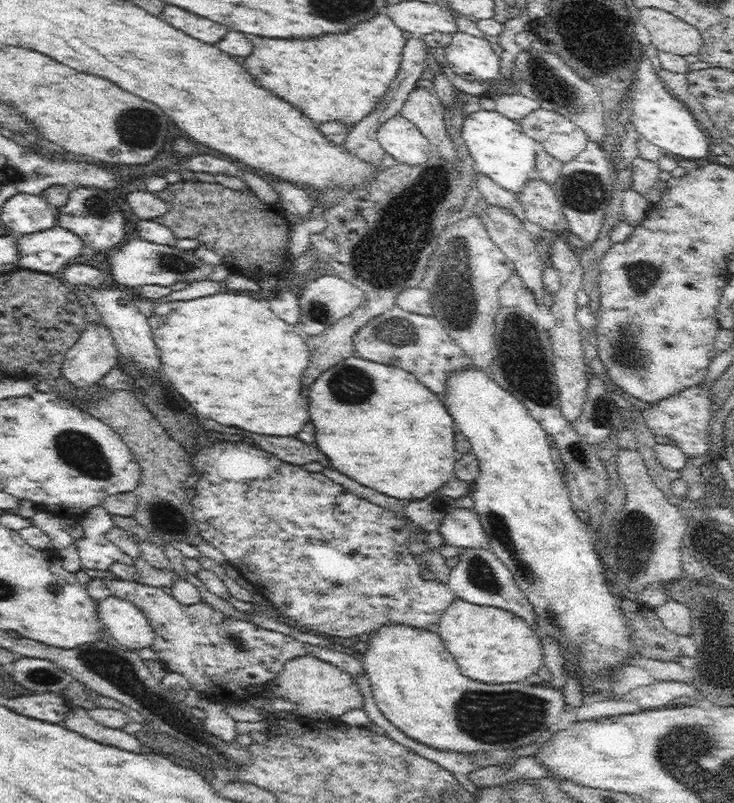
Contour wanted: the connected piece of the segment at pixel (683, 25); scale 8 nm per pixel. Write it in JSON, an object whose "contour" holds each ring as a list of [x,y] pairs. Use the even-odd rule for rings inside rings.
{"contour":[[[644,7],[639,10],[639,16],[639,22],[650,34],[652,50],[686,56],[696,55],[703,47],[701,32],[668,11]]]}

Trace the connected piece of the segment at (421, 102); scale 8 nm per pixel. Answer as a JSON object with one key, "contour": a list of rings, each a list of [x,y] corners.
{"contour":[[[414,87],[400,114],[420,129],[444,162],[456,162],[456,147],[445,125],[445,110],[433,91]]]}

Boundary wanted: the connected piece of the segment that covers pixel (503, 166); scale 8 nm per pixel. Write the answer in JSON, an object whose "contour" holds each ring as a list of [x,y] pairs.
{"contour":[[[480,109],[465,118],[462,136],[477,170],[502,188],[517,194],[535,175],[536,153],[540,147],[538,142],[522,130],[518,121],[502,116],[495,109]]]}

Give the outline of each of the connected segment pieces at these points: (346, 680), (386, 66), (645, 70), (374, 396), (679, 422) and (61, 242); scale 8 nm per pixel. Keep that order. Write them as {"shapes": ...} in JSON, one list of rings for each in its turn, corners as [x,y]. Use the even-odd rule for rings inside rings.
{"shapes":[[[[311,654],[294,658],[284,664],[278,676],[262,691],[266,699],[283,698],[296,704],[294,711],[302,718],[330,721],[353,708],[363,708],[364,699],[354,677],[327,661]]],[[[380,10],[367,21],[352,27],[344,34],[324,34],[320,38],[254,38],[254,52],[244,60],[248,72],[258,76],[260,84],[276,92],[286,102],[298,106],[316,122],[340,120],[352,128],[361,118],[367,117],[380,106],[384,94],[398,74],[401,56],[406,44],[403,30],[390,19],[386,10]]],[[[645,49],[635,72],[630,102],[632,115],[629,120],[640,136],[660,146],[665,153],[671,152],[677,158],[700,160],[707,156],[712,140],[690,110],[670,92],[670,87],[658,76],[656,65],[652,52]]],[[[358,356],[346,358],[343,362],[326,370],[312,384],[312,390],[310,390],[310,420],[316,426],[317,448],[326,455],[331,468],[344,473],[350,478],[356,479],[356,482],[359,482],[361,485],[373,488],[389,497],[404,499],[406,501],[426,498],[429,494],[436,492],[445,482],[448,482],[448,479],[455,476],[455,464],[458,460],[458,454],[455,450],[456,428],[454,426],[454,419],[448,412],[448,409],[442,404],[440,396],[424,386],[410,372],[402,368],[385,366],[380,362],[368,361]]],[[[690,386],[678,393],[669,395],[653,403],[653,407],[642,410],[642,417],[649,430],[655,436],[669,437],[674,442],[674,447],[680,449],[684,457],[704,455],[712,448],[712,434],[710,419],[717,406],[712,405],[710,399],[711,386]]],[[[60,225],[32,234],[17,234],[17,268],[41,273],[59,272],[74,256],[82,254],[84,243],[72,231]]]]}

